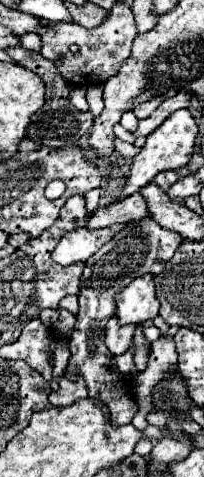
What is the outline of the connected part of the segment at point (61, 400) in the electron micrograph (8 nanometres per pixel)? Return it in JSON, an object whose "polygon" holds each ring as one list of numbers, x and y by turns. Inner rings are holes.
{"polygon":[[80,372,76,374,76,380,70,380,70,378,62,376,58,384,60,384,58,392,52,392,52,394,50,394,50,404,68,406,68,404,76,402,78,398,84,398,84,396,88,396,86,382,84,382,84,376,82,376]]}

